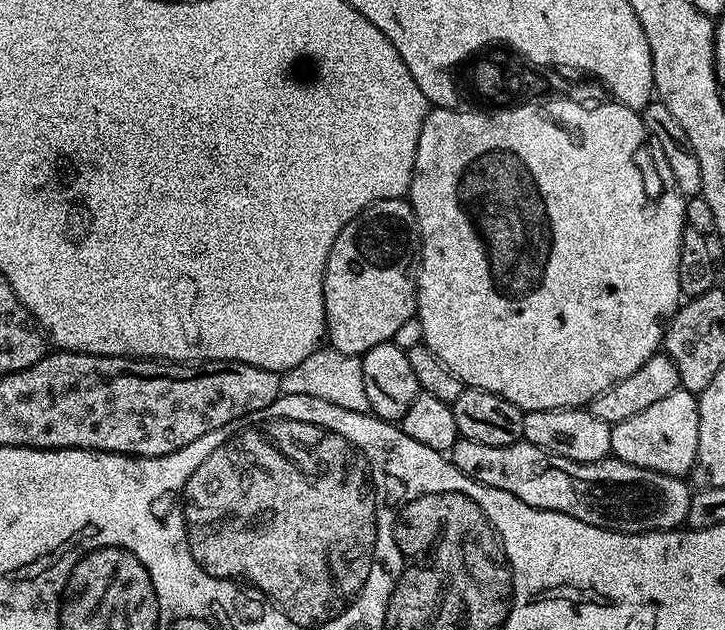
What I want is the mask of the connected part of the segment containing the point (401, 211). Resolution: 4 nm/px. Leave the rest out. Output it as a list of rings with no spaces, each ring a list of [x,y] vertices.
[[[407,199],[398,200],[379,200],[374,202],[366,210],[362,210],[362,214],[355,216],[349,224],[342,230],[342,234],[338,234],[338,238],[334,238],[334,246],[330,246],[330,258],[326,262],[326,274],[324,275],[324,309],[326,310],[326,340],[329,345],[338,350],[342,350],[342,354],[350,354],[351,356],[363,357],[365,352],[370,351],[374,346],[386,344],[392,341],[394,333],[407,320],[416,316],[416,278],[418,275],[417,264],[420,254],[420,229],[416,227],[416,215],[412,209],[411,203]]]

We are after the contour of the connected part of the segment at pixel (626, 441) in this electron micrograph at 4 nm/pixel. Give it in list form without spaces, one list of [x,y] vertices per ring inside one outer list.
[[[683,386],[674,394],[666,394],[646,410],[626,418],[626,422],[612,425],[611,455],[617,460],[642,466],[646,470],[661,472],[667,476],[687,477],[696,464],[698,454],[698,406],[697,393],[687,392]]]

